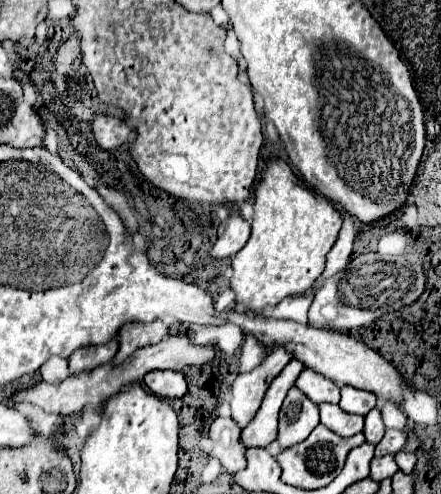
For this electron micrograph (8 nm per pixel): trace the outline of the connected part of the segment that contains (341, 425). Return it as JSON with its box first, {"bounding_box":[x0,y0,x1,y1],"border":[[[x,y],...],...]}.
{"bounding_box":[320,403,364,437],"border":[[[322,403],[320,405],[320,423],[340,437],[352,437],[362,431],[364,417],[354,417],[350,413],[342,413],[342,409],[338,405]]]}

